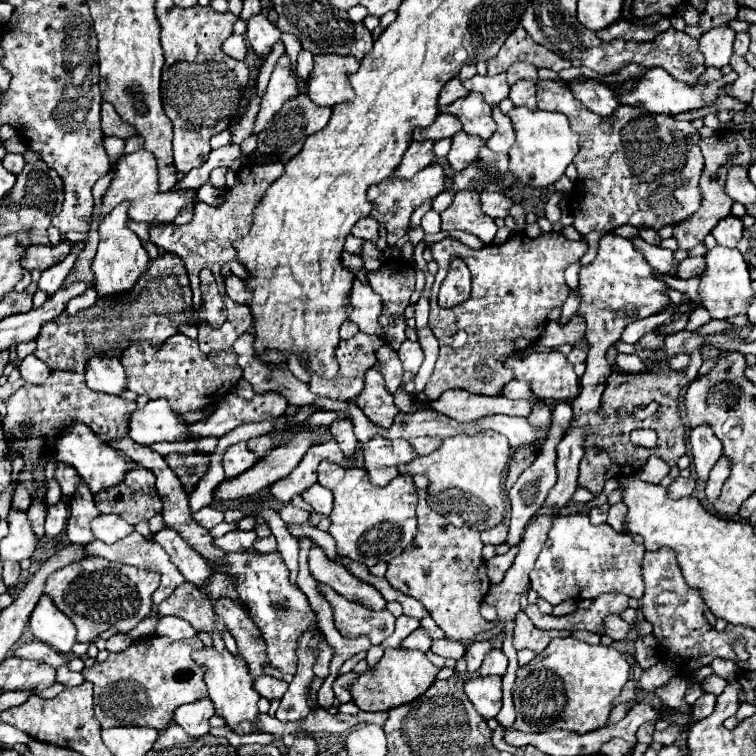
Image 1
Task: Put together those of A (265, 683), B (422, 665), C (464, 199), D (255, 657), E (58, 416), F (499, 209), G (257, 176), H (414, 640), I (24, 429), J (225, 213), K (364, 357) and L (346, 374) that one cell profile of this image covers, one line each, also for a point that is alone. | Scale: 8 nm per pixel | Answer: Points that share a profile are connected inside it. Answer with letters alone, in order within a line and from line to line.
A
B
C
D
E I
F
G J
H
K L

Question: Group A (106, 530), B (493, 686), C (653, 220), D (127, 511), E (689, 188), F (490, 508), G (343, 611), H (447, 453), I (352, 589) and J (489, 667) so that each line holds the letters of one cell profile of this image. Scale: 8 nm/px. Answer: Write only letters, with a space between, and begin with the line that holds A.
A
B
C E
D
F H
G
I
J

